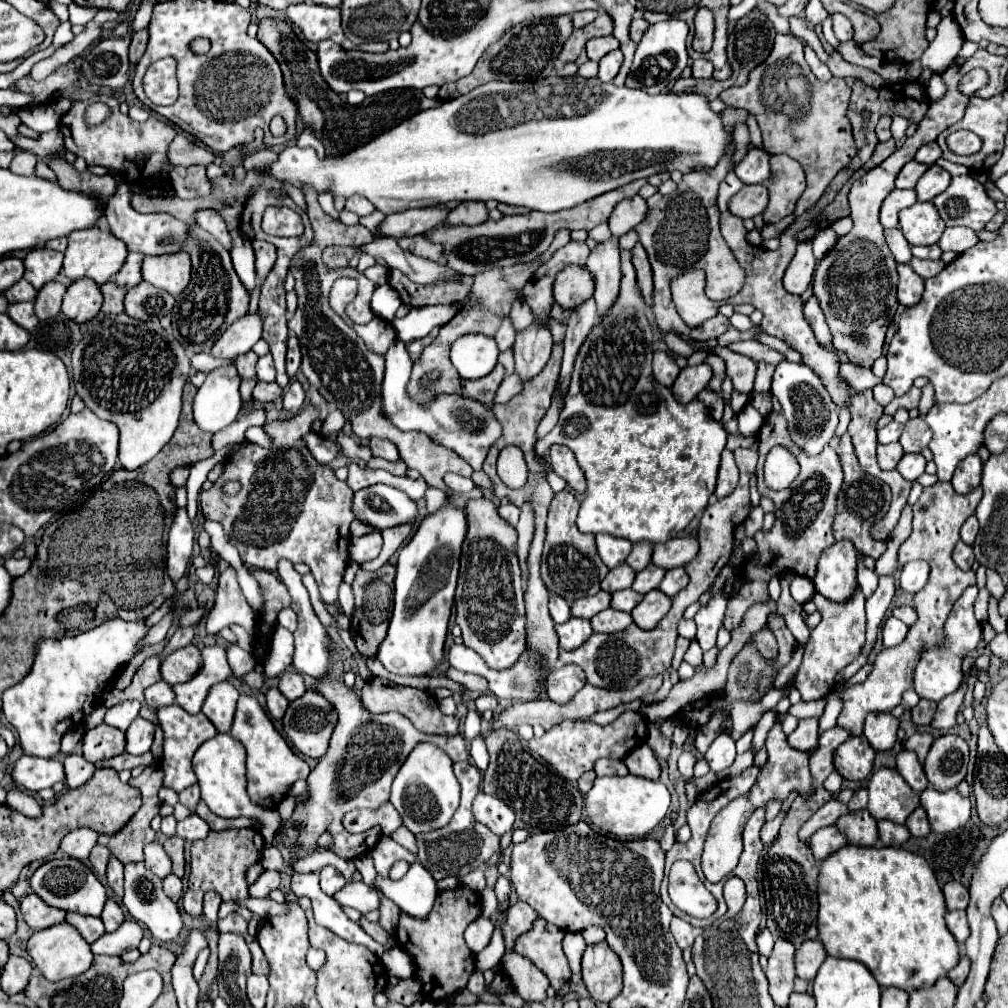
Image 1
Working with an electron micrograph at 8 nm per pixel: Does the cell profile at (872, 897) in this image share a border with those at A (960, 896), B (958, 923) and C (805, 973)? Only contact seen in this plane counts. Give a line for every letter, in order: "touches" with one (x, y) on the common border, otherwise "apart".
A: touches (944, 898)
B: touches (951, 932)
C: touches (823, 946)

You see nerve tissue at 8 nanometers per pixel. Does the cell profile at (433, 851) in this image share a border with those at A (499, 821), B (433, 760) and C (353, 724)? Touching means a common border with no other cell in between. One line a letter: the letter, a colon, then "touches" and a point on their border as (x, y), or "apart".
A: touches (482, 823)
B: touches (444, 825)
C: touches (461, 760)

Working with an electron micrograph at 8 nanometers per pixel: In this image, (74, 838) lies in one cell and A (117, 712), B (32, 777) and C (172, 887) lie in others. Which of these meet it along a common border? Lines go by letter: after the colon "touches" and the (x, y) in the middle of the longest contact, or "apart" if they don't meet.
A: apart
B: apart
C: apart

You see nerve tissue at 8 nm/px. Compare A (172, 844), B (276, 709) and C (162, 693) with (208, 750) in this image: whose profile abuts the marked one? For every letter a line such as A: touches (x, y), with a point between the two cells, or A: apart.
A: apart
B: apart
C: apart

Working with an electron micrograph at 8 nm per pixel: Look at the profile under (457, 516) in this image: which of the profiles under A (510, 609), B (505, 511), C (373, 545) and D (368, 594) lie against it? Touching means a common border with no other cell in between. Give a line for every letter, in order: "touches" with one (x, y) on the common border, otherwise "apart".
A: touches (461, 555)
B: apart
C: apart
D: touches (392, 611)

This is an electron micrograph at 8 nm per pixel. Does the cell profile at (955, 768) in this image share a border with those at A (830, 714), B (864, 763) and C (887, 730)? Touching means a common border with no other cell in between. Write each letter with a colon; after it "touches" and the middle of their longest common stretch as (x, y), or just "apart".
A: apart
B: apart
C: apart

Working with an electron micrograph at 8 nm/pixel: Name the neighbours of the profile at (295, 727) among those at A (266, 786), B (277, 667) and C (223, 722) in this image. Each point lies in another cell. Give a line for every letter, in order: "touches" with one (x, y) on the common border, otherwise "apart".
A: touches (284, 735)
B: apart
C: apart

